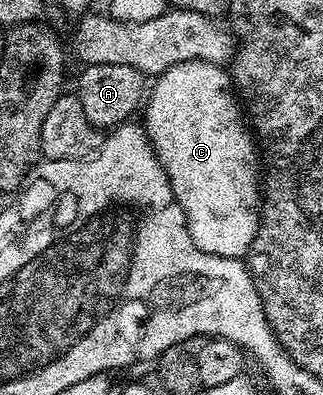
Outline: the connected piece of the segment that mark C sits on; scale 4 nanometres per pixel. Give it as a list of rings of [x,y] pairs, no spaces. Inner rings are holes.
[[[196,59],[167,69],[156,76],[154,83],[157,84],[154,87],[152,84],[143,107],[143,126],[171,181],[175,201],[183,209],[191,241],[208,255],[244,260],[251,241],[255,241],[263,191],[259,186],[259,151],[243,118],[243,107],[235,94],[230,72],[224,66]]]

